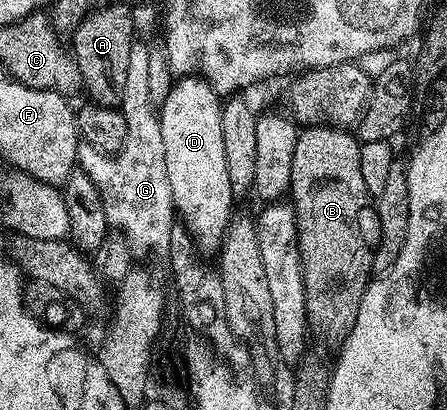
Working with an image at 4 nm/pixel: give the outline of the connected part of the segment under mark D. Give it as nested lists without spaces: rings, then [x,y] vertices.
[[[191,74],[175,79],[167,100],[161,104],[158,112],[160,135],[164,137],[164,162],[168,165],[168,186],[172,186],[172,202],[177,219],[185,224],[195,247],[203,253],[211,254],[221,249],[222,240],[226,237],[226,228],[236,212],[236,197],[232,190],[232,182],[228,182],[224,137],[220,131],[222,106],[223,101],[214,91],[214,87],[202,79],[201,75]]]

